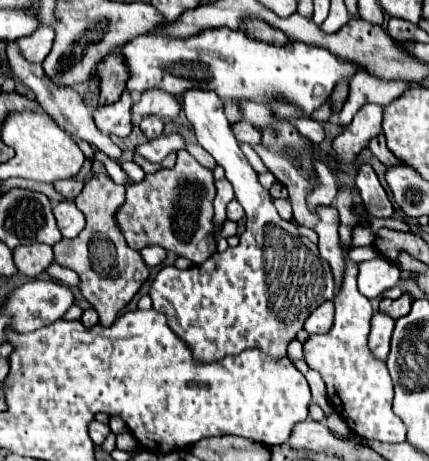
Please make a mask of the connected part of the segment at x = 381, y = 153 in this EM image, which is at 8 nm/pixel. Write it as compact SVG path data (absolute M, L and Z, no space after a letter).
M383 133L377 135L377 137L373 137L373 139L369 141L369 149L371 149L371 153L373 153L383 165L387 165L387 167L393 167L393 165L399 165L399 163L401 163L401 161L387 149L387 139L385 139Z

